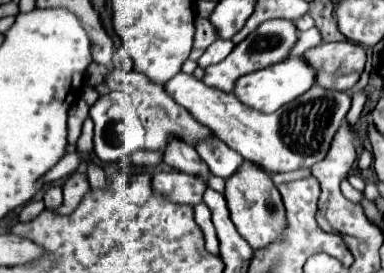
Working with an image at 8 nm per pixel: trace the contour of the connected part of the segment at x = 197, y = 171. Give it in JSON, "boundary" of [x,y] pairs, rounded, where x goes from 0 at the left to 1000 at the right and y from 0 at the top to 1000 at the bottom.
{"boundary":[[[456,516],[451,531],[440,531],[440,560],[424,568],[424,590],[445,619],[461,619],[471,634],[518,648],[518,656],[534,663],[534,678],[544,678],[549,626],[534,604],[534,590],[523,590],[518,560],[508,546],[492,546],[492,531],[471,531],[471,516]]]}

